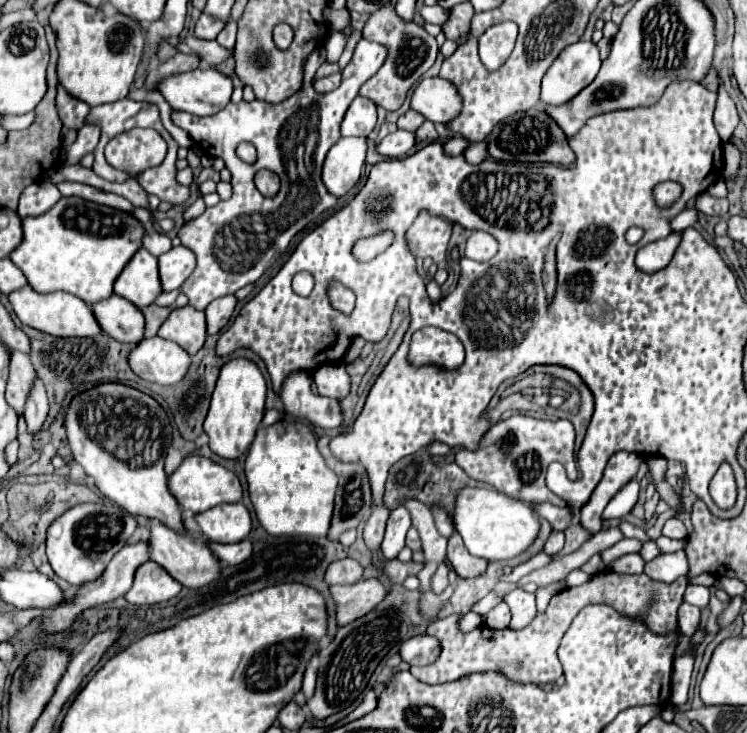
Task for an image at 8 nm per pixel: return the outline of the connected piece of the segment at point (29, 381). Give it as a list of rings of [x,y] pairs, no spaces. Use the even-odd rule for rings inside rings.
[[[11,351],[11,367],[7,381],[7,403],[17,411],[17,415],[25,413],[25,401],[35,383],[35,371],[29,357],[21,351]]]

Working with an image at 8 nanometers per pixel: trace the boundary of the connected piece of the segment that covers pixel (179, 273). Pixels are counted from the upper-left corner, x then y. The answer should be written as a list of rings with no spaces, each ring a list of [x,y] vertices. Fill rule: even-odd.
[[[183,245],[173,247],[171,251],[163,253],[159,257],[159,279],[161,279],[161,291],[173,291],[183,285],[183,281],[191,275],[195,269],[195,257],[185,249]]]

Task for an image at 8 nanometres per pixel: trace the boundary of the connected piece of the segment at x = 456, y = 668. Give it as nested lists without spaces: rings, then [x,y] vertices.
[[[605,569],[593,575],[585,585],[565,589],[557,593],[549,607],[525,627],[525,629],[491,629],[487,625],[479,625],[469,633],[459,629],[461,613],[453,613],[443,619],[431,621],[427,627],[427,634],[435,636],[441,645],[441,653],[435,663],[425,667],[411,667],[411,673],[425,683],[447,683],[457,681],[465,675],[473,675],[479,671],[501,671],[513,681],[523,683],[553,683],[563,675],[561,663],[557,659],[557,647],[571,625],[573,617],[591,603],[605,603],[615,607],[619,613],[629,617],[645,619],[647,627],[659,635],[665,635],[677,629],[677,609],[683,603],[683,593],[687,587],[687,577],[681,577],[673,583],[657,583],[649,579],[645,573],[641,575],[619,575],[611,569]]]

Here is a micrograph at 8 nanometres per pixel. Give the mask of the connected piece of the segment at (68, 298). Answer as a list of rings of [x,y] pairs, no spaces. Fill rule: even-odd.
[[[25,285],[23,289],[11,291],[7,295],[7,299],[9,299],[15,315],[19,317],[19,321],[23,325],[29,325],[29,327],[37,329],[37,331],[53,333],[55,337],[91,337],[93,333],[101,331],[101,327],[97,325],[97,321],[93,317],[91,307],[71,293],[65,293],[65,291],[37,293],[29,285]]]

